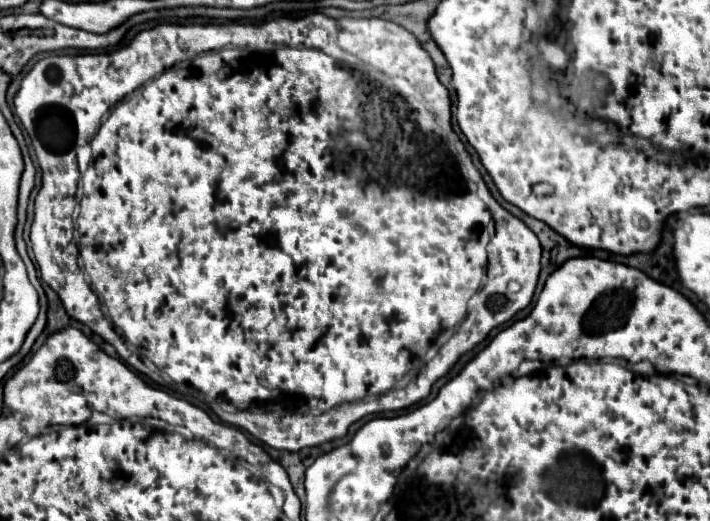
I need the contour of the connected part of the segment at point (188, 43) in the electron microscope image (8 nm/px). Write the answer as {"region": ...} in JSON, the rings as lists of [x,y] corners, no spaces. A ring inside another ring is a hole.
{"region":[[[313,12],[313,14],[307,14],[307,16],[303,16],[303,17],[300,17],[300,18],[292,18],[292,17],[290,17],[290,16],[285,16],[285,15],[282,15],[282,16],[277,16],[277,17],[274,17],[274,18],[272,18],[272,19],[269,19],[269,20],[266,20],[266,21],[264,21],[264,22],[262,22],[262,23],[259,23],[259,24],[252,24],[252,23],[245,23],[245,24],[244,24],[244,25],[243,25],[243,23],[237,23],[237,22],[235,22],[235,21],[233,21],[233,22],[230,22],[230,23],[229,23],[229,24],[228,24],[228,23],[226,23],[226,24],[157,24],[157,26],[155,26],[155,28],[151,28],[151,30],[143,30],[143,32],[139,32],[139,34],[135,34],[135,36],[133,36],[133,38],[131,38],[131,42],[129,42],[129,44],[127,44],[127,45],[126,45],[126,46],[120,46],[120,47],[117,47],[117,48],[115,48],[115,49],[112,49],[112,50],[110,50],[110,51],[109,51],[109,52],[108,52],[108,51],[105,51],[105,52],[101,52],[101,54],[77,54],[77,56],[69,56],[69,54],[65,54],[65,56],[47,56],[47,58],[43,58],[43,60],[39,60],[39,62],[37,62],[37,64],[35,64],[35,66],[33,66],[33,68],[31,68],[31,70],[29,70],[29,72],[27,72],[27,74],[25,74],[25,76],[23,76],[23,80],[21,80],[21,86],[19,86],[19,90],[17,90],[17,94],[15,94],[15,114],[17,114],[17,116],[19,116],[19,120],[21,120],[21,124],[23,124],[23,128],[25,128],[25,130],[27,130],[27,134],[29,134],[29,138],[33,138],[33,134],[35,134],[35,136],[37,136],[37,138],[39,138],[39,142],[41,142],[41,146],[43,146],[43,148],[35,148],[35,156],[37,156],[37,160],[39,160],[39,166],[41,166],[41,172],[43,172],[43,178],[41,178],[41,190],[39,190],[39,194],[37,194],[37,198],[35,198],[35,220],[33,220],[33,226],[31,226],[31,248],[33,248],[33,254],[35,254],[35,260],[37,260],[37,264],[39,264],[39,270],[41,270],[41,278],[43,278],[43,282],[47,282],[47,284],[49,284],[49,286],[51,286],[51,288],[53,288],[53,290],[55,290],[55,292],[57,292],[57,294],[59,294],[59,298],[61,298],[61,302],[63,302],[63,306],[65,306],[65,310],[67,310],[67,314],[69,314],[69,316],[71,316],[71,318],[75,318],[75,320],[79,320],[79,322],[81,322],[81,324],[85,324],[85,326],[89,326],[89,328],[91,328],[91,330],[93,330],[93,332],[95,332],[95,334],[99,334],[99,336],[101,336],[101,338],[103,338],[103,340],[107,340],[107,342],[109,342],[109,344],[113,344],[113,346],[115,346],[115,350],[117,350],[117,354],[119,354],[119,356],[121,356],[121,358],[123,358],[123,361],[124,361],[124,362],[125,362],[125,363],[126,363],[126,364],[131,364],[131,366],[133,366],[133,368],[135,368],[135,370],[139,370],[139,372],[143,372],[143,374],[147,374],[147,376],[149,376],[149,378],[153,378],[153,380],[155,380],[155,382],[159,382],[159,384],[161,384],[161,376],[157,376],[157,374],[153,374],[153,372],[151,372],[151,370],[150,370],[150,369],[151,369],[151,368],[152,368],[152,367],[154,367],[154,366],[157,366],[157,368],[159,368],[159,370],[161,370],[161,372],[165,372],[165,374],[167,374],[167,376],[169,376],[169,378],[171,378],[171,380],[173,380],[173,382],[189,382],[189,384],[191,384],[191,386],[193,386],[193,388],[195,388],[195,390],[199,390],[199,392],[203,392],[203,394],[207,394],[207,396],[209,396],[209,398],[219,398],[219,396],[221,396],[221,398],[227,398],[227,402],[231,402],[231,404],[233,404],[233,406],[235,406],[235,408],[239,408],[239,412],[235,412],[235,414],[225,414],[225,416],[223,416],[223,418],[221,418],[221,420],[225,420],[225,422],[227,422],[227,424],[231,424],[231,426],[237,426],[237,428],[241,428],[241,430],[247,430],[247,432],[249,432],[249,434],[251,434],[251,436],[253,436],[253,438],[257,438],[257,440],[259,440],[259,442],[263,442],[263,444],[267,444],[267,446],[271,446],[271,448],[277,448],[277,450],[289,450],[289,452],[297,452],[297,450],[301,450],[301,448],[307,448],[307,446],[319,446],[319,444],[323,444],[323,442],[329,442],[329,440],[335,440],[335,438],[341,438],[341,436],[345,436],[345,434],[347,434],[347,428],[349,428],[349,426],[351,426],[351,424],[353,424],[353,422],[357,422],[357,420],[360,420],[360,419],[361,419],[361,418],[363,418],[363,416],[367,416],[367,415],[373,415],[373,414],[379,414],[379,412],[393,412],[393,410],[403,410],[403,408],[409,408],[409,406],[411,406],[411,404],[415,404],[415,402],[419,402],[419,400],[423,400],[423,398],[427,398],[427,396],[429,396],[429,390],[431,390],[431,386],[433,386],[433,384],[435,384],[435,382],[437,382],[437,380],[439,380],[439,378],[441,378],[441,376],[445,376],[445,374],[447,374],[447,372],[449,372],[449,368],[451,368],[451,366],[453,366],[453,364],[455,364],[455,362],[457,362],[457,360],[459,360],[459,356],[463,356],[463,354],[465,354],[465,352],[469,352],[469,350],[473,350],[473,348],[475,348],[475,346],[477,346],[477,344],[479,344],[479,342],[483,342],[483,340],[485,340],[485,338],[487,338],[487,334],[489,334],[489,332],[491,332],[491,330],[493,330],[493,328],[497,328],[497,326],[501,326],[501,324],[505,324],[505,322],[509,322],[509,320],[511,320],[511,318],[513,318],[513,316],[515,316],[515,314],[517,314],[517,312],[519,312],[519,310],[523,310],[523,308],[527,308],[527,306],[529,306],[529,302],[531,302],[531,298],[533,298],[533,292],[535,292],[535,286],[537,286],[537,278],[539,278],[539,260],[541,260],[541,244],[539,244],[539,240],[537,240],[537,236],[535,236],[535,234],[533,234],[533,232],[531,232],[531,230],[529,230],[529,228],[527,228],[527,226],[525,226],[525,224],[523,224],[523,222],[521,222],[521,220],[519,220],[519,218],[515,218],[515,216],[513,216],[513,214],[509,214],[509,212],[507,212],[507,210],[505,210],[505,208],[501,208],[501,206],[499,206],[499,202],[497,202],[497,200],[493,200],[493,196],[491,196],[491,194],[489,194],[489,189],[488,189],[488,188],[487,188],[487,185],[486,185],[486,183],[485,183],[485,182],[484,182],[484,180],[483,180],[483,183],[481,183],[481,184],[477,184],[477,182],[475,182],[475,176],[473,176],[473,164],[471,164],[471,156],[469,156],[469,154],[467,154],[467,150],[465,150],[465,146],[463,146],[463,142],[461,142],[461,140],[459,140],[459,136],[457,136],[457,134],[456,134],[456,133],[455,133],[455,132],[453,132],[453,128],[452,128],[452,125],[451,125],[451,99],[450,99],[450,95],[449,95],[449,92],[447,92],[447,88],[445,88],[445,86],[443,86],[443,84],[441,84],[441,82],[439,82],[439,80],[437,80],[437,74],[435,74],[435,64],[433,64],[433,60],[431,60],[431,58],[429,58],[429,54],[427,54],[427,52],[425,52],[425,50],[423,50],[423,48],[421,48],[421,44],[419,44],[419,42],[417,42],[417,38],[415,38],[415,36],[413,36],[413,34],[411,34],[411,32],[407,32],[407,30],[405,30],[405,28],[403,28],[403,26],[399,26],[399,24],[395,24],[395,22],[389,22],[389,20],[381,20],[381,18],[339,18],[339,20],[335,20],[335,18],[329,18],[329,16],[325,16],[325,14],[321,14],[321,12]],[[87,142],[91,142],[91,143],[90,143],[90,146],[91,146],[91,149],[92,149],[92,155],[93,155],[93,156],[92,156],[92,159],[91,159],[91,164],[89,164],[89,168],[87,168],[87,172],[85,172],[85,178],[83,178],[83,198],[81,198],[81,202],[79,202],[79,206],[81,206],[81,214],[79,214],[79,232],[81,232],[81,242],[79,242],[79,256],[81,256],[81,250],[83,250],[83,262],[85,262],[85,270],[87,270],[87,276],[89,276],[89,280],[91,280],[91,286],[93,286],[93,288],[91,288],[91,286],[89,286],[89,284],[87,284],[87,282],[85,282],[85,276],[83,276],[83,274],[81,274],[81,270],[79,270],[79,264],[77,264],[77,246],[75,246],[75,242],[73,242],[73,224],[71,224],[71,212],[73,212],[73,208],[75,208],[75,204],[77,204],[77,202],[75,202],[75,192],[77,192],[77,182],[79,182],[79,179],[80,179],[80,171],[79,171],[79,168],[77,168],[77,158],[75,158],[75,148],[77,148],[77,146],[83,146],[83,144],[87,144]],[[375,156],[379,156],[379,158],[381,158],[381,162],[377,162],[377,160],[375,160]],[[511,280],[515,280],[515,282],[519,282],[519,284],[521,284],[521,290],[519,290],[519,292],[515,292],[515,294],[513,294],[513,292],[507,292],[507,284],[509,284],[509,282],[511,282]],[[474,294],[475,294],[475,298],[473,298],[473,306],[471,306],[471,308],[469,308],[469,312],[467,312],[467,303],[468,303],[468,302],[469,302],[469,299],[470,299],[470,298],[471,298],[471,297],[472,297],[472,296],[473,296],[473,295],[474,295]],[[97,298],[99,298],[99,304],[103,304],[103,306],[105,306],[105,308],[107,308],[107,314],[109,314],[109,316],[107,316],[107,318],[109,318],[109,320],[111,320],[111,322],[109,322],[109,320],[107,320],[107,318],[105,318],[105,316],[103,316],[103,314],[101,314],[101,308],[99,308],[99,304],[97,304]],[[457,324],[459,324],[459,328],[457,328],[457,332],[455,332],[455,334],[453,334],[453,336],[451,336],[451,338],[449,338],[449,342],[447,342],[447,344],[443,344],[443,346],[441,346],[441,350],[439,350],[439,352],[437,352],[437,356],[435,356],[435,358],[433,358],[433,360],[431,360],[431,362],[427,362],[427,364],[425,364],[425,368],[423,368],[423,370],[421,370],[421,372],[419,372],[419,374],[417,374],[417,376],[415,376],[415,380],[411,380],[411,382],[409,382],[409,384],[407,384],[407,386],[405,386],[405,388],[401,388],[401,390],[393,390],[393,388],[395,388],[395,384],[397,384],[397,382],[399,382],[399,380],[401,380],[401,378],[403,378],[403,376],[405,376],[405,374],[407,374],[407,372],[409,372],[409,370],[413,370],[413,368],[417,368],[417,366],[421,366],[421,364],[423,364],[423,358],[425,358],[425,352],[427,352],[427,350],[429,350],[429,346],[431,346],[431,344],[433,344],[433,340],[435,340],[435,338],[437,338],[437,332],[439,332],[439,334],[441,334],[441,332],[443,332],[443,330],[449,330],[449,328],[453,328],[453,326],[457,326]],[[140,362],[143,362],[143,364],[144,364],[144,365],[145,365],[145,366],[146,366],[146,367],[147,367],[147,368],[136,368],[136,366],[138,366],[138,365],[139,365],[139,364],[140,364]],[[279,398],[289,398],[289,400],[291,400],[291,398],[295,398],[295,400],[301,400],[301,402],[305,402],[305,404],[304,404],[304,405],[303,405],[303,406],[298,406],[298,407],[296,407],[296,406],[294,406],[294,408],[293,408],[293,409],[291,409],[291,410],[289,410],[289,411],[288,411],[288,412],[287,412],[287,413],[286,413],[286,414],[283,414],[283,416],[277,416],[277,414],[275,414],[275,412],[253,412],[253,408],[257,408],[257,406],[263,406],[263,404],[269,404],[269,402],[273,402],[273,400],[275,400],[275,402],[277,402],[277,400],[279,400]]]}

